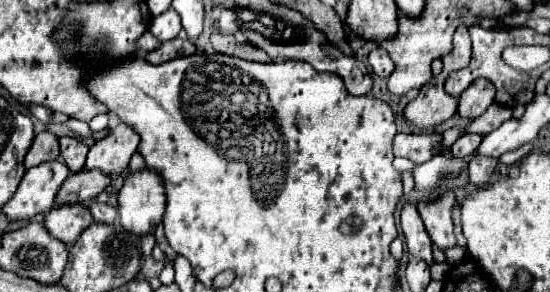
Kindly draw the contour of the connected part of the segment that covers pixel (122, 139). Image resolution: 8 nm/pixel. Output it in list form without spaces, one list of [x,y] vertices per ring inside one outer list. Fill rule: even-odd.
[[[116,124],[110,128],[110,134],[98,140],[86,158],[86,168],[100,170],[106,176],[120,176],[130,162],[130,156],[136,152],[140,136],[126,124]]]

